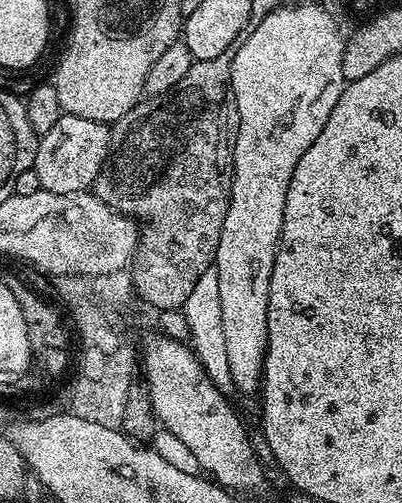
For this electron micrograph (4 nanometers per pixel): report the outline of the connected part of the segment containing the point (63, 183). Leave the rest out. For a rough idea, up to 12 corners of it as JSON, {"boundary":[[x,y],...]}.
{"boundary":[[64,113],[38,136],[40,188],[94,188],[111,129]]}

